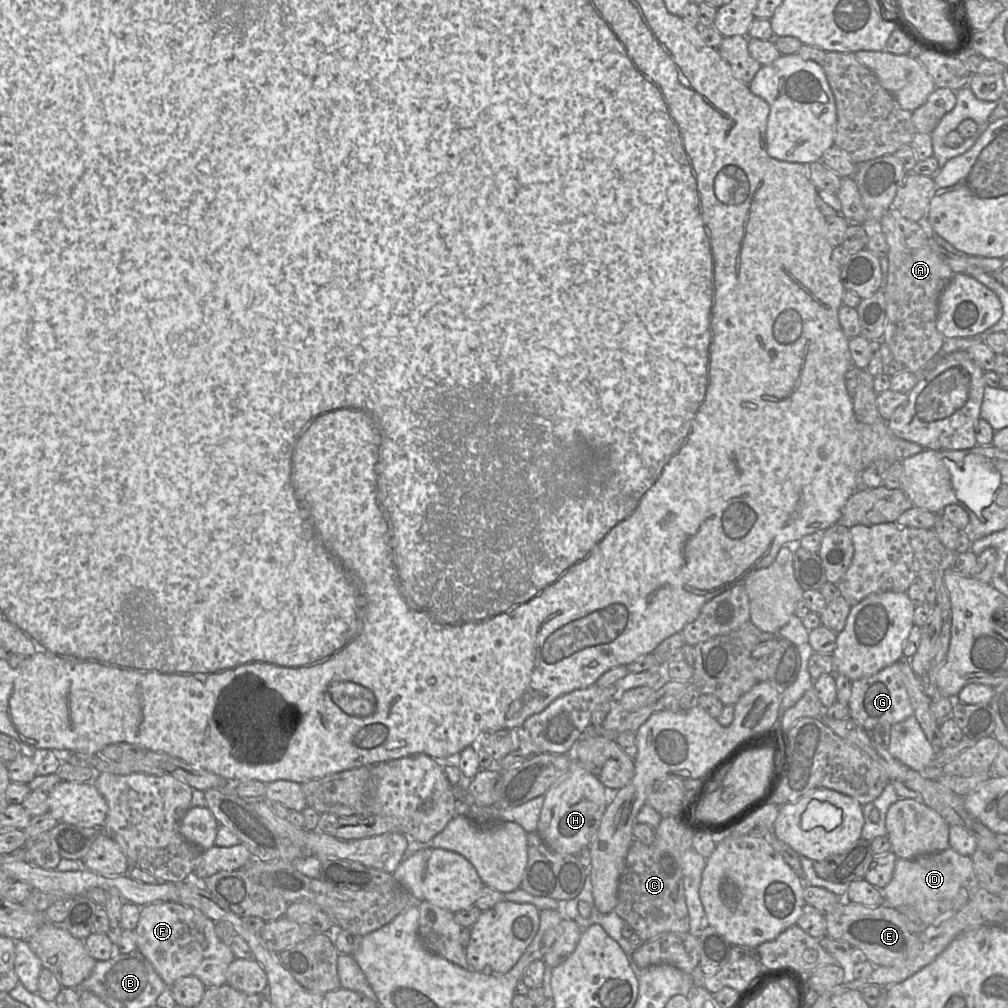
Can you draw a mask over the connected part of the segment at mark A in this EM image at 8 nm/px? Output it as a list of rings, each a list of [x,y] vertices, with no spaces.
[[[892,207],[882,216],[879,230],[889,246],[883,341],[891,349],[894,360],[904,364],[909,372],[920,375],[944,344],[945,338],[937,329],[939,302],[954,272],[930,245],[933,230],[928,218],[915,222]]]

